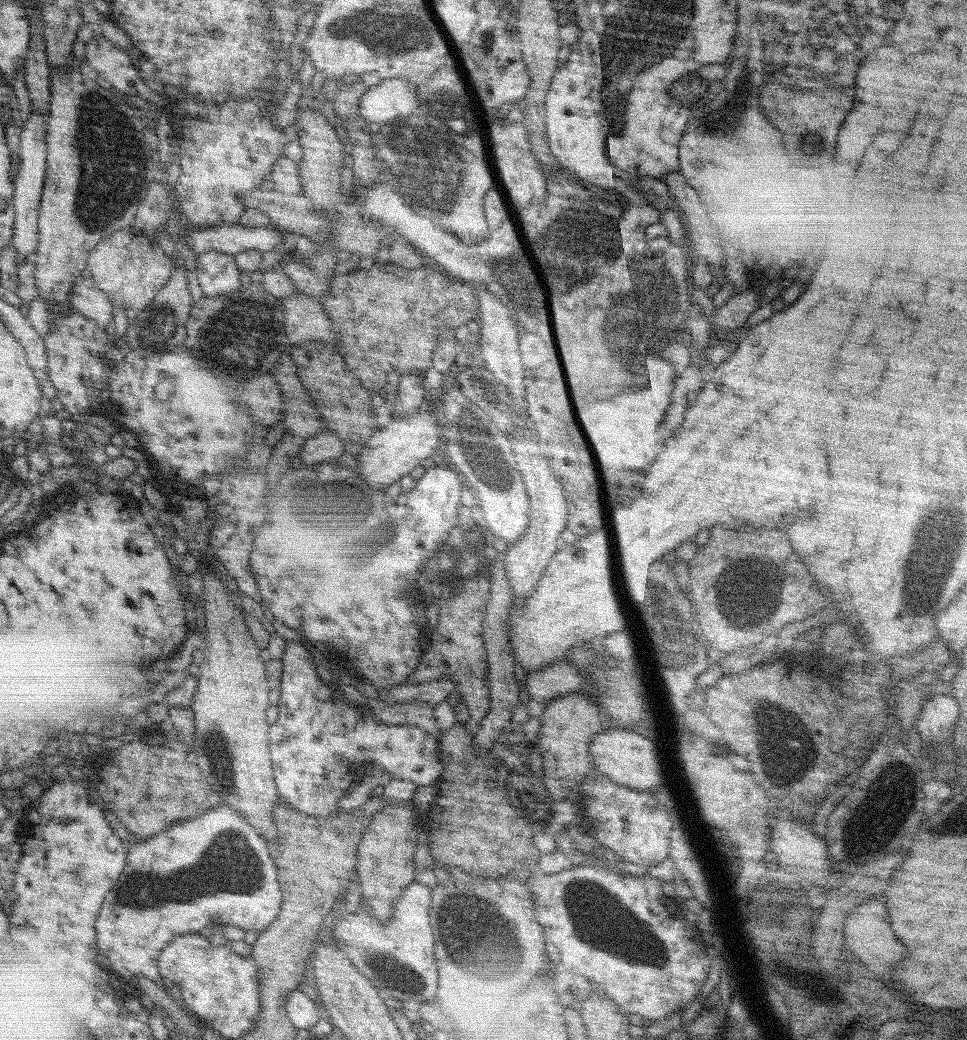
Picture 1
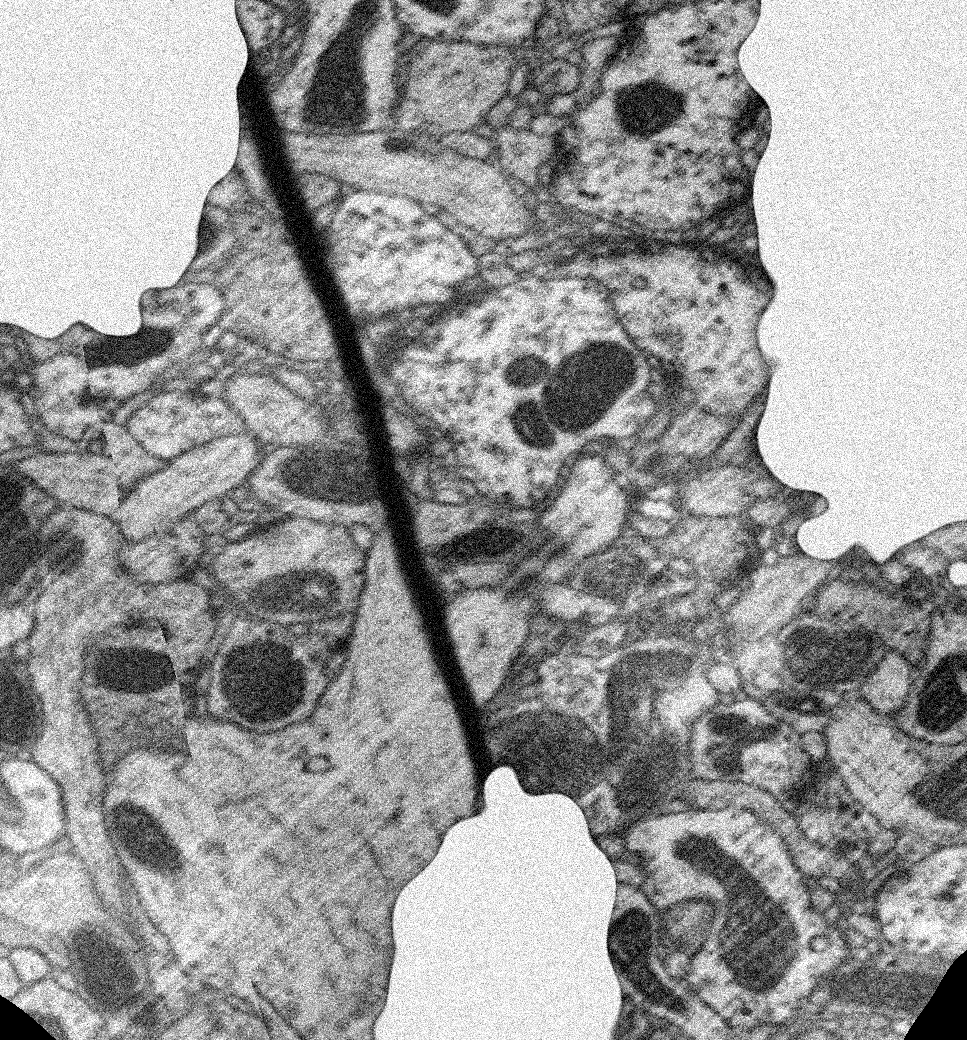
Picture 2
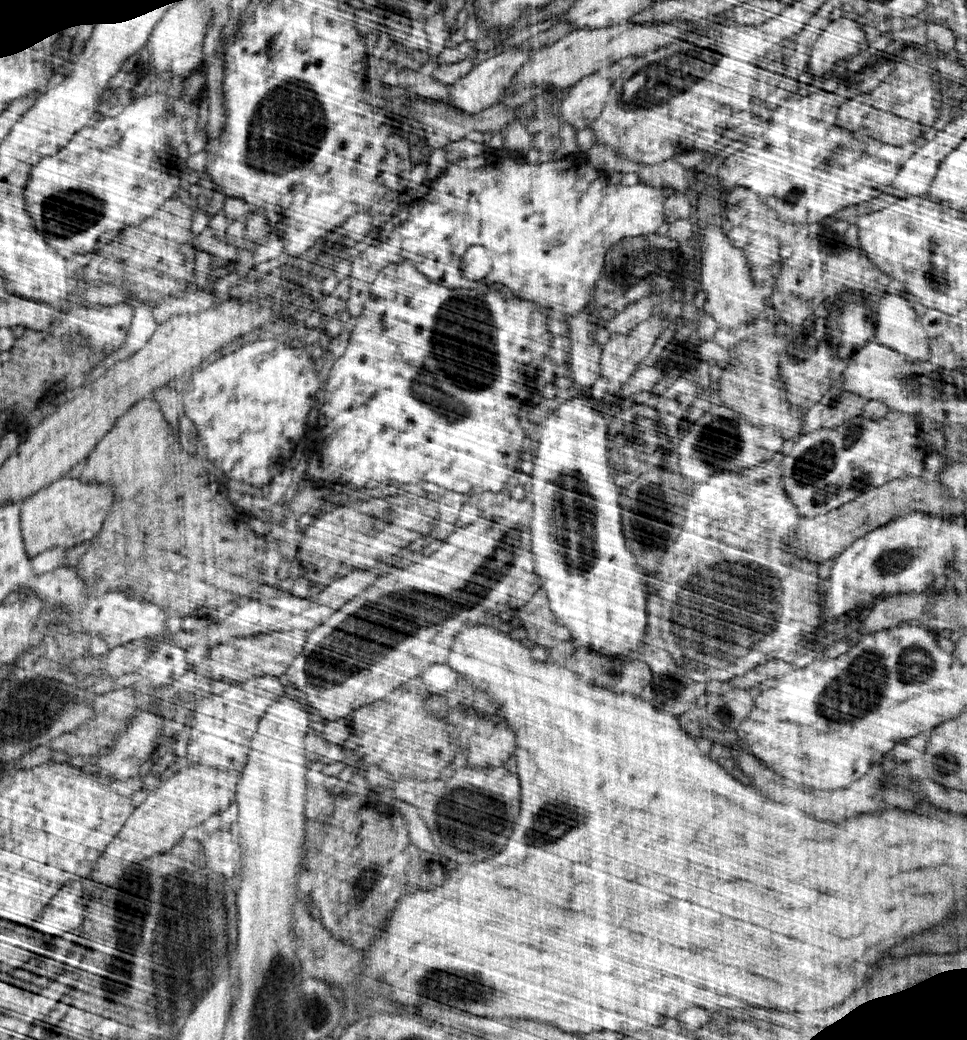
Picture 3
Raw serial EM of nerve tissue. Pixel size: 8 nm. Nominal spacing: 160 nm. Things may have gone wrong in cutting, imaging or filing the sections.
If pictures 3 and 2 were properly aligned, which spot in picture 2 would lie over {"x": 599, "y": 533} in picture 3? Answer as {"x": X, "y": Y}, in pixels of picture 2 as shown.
{"x": 526, "y": 606}

